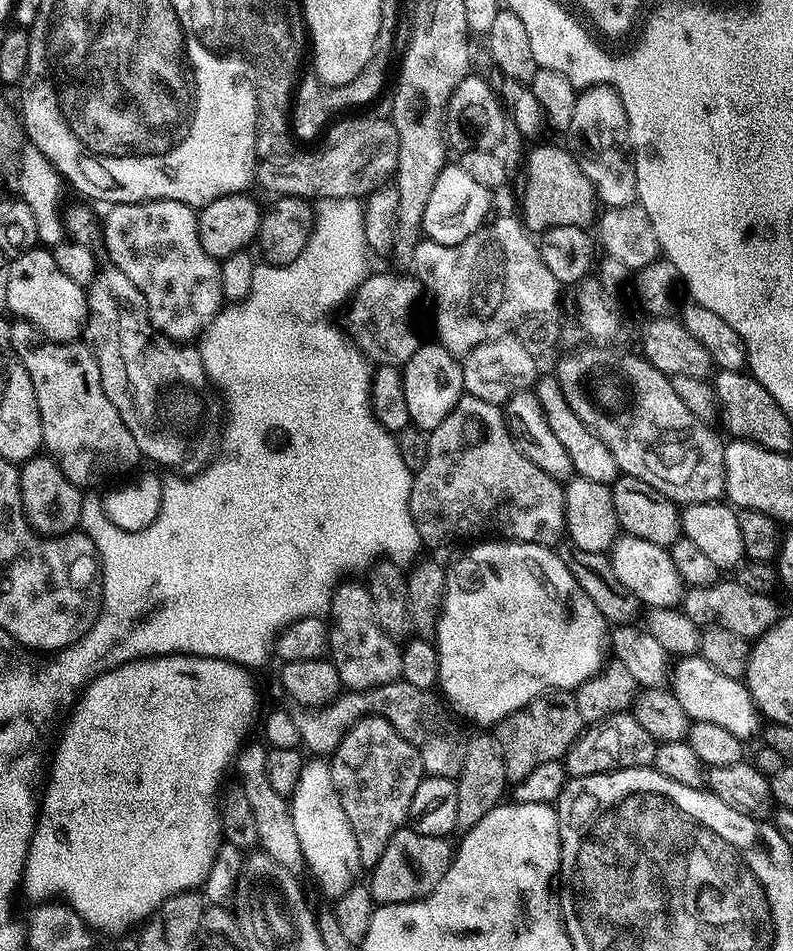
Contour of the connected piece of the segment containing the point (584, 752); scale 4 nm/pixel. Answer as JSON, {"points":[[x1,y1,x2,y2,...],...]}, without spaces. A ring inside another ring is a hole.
{"points":[[631,711,610,714,597,724,589,724,570,746,562,761,569,777,617,772,620,768,646,768,656,753,657,740,633,718]]}

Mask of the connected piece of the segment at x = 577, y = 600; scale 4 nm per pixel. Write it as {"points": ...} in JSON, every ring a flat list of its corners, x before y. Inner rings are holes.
{"points":[[500,538,493,539,493,541,493,544,473,543,469,547,473,548,465,556,460,556,452,565,450,563,447,565,448,581,444,587,444,605,440,608,440,621,436,623,434,637,438,650,438,674,440,675,438,688,447,707,457,717,465,716,466,719,473,720,476,724,489,724,489,726,499,724,510,714,524,708,536,696,543,696,544,693,553,690,575,690,579,684,590,679,595,672,599,672,606,660,605,618,598,610,598,606,594,606,594,602,590,602,590,598,586,598,586,590,582,590,578,586,574,574,570,574,570,570,566,570,566,562,562,562,559,551,542,544,505,542]]}

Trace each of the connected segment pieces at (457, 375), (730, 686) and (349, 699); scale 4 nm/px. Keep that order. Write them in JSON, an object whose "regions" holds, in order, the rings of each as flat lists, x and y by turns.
{"regions":[[[439,342,421,343,419,348,410,354,402,366,402,394,406,394,406,410,410,410,411,427,427,434,434,431,438,422,458,406,461,396,465,395,462,364,440,345]],[[685,656,675,661,670,672,670,691,682,702,682,710,686,710,689,721,715,722,730,730,739,740,748,742,762,725,762,717,756,710,756,704,747,687,740,680,726,678,726,674,718,674,710,662,701,656]],[[402,679,367,690,344,690,320,708,300,706,291,715,300,735,300,744,309,753,312,751,312,754,320,758,333,752,356,720,370,715,381,716,390,721,394,730,398,730,398,734,402,734,402,738,406,738,406,742,410,742,410,746,418,750,425,773,429,776,455,778,460,775,462,762,466,758,466,735,455,724,457,721,453,713,445,707,441,697,435,691,410,686,410,682]]]}

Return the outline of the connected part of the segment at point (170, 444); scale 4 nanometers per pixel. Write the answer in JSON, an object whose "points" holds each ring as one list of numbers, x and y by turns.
{"points":[[110,266,106,270,86,289,86,336,98,362,102,390,106,390,106,398,110,398,114,410,118,410,122,422,126,422,126,430,134,434,134,442,138,442,138,450,145,461,153,460,164,468,173,468,176,471,173,473,181,477,191,478,202,473,221,451,222,437,226,432,225,401,208,378,199,347,171,340,159,332,152,325,142,290,138,290,138,286,134,286,134,282,118,269]]}

